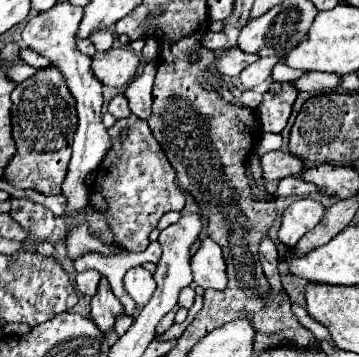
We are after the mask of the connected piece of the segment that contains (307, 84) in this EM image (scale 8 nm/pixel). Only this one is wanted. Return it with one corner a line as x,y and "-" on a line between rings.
310,71
304,73
300,79
294,81
294,87
298,91
322,91
322,89
340,89
342,75
328,75
320,71

